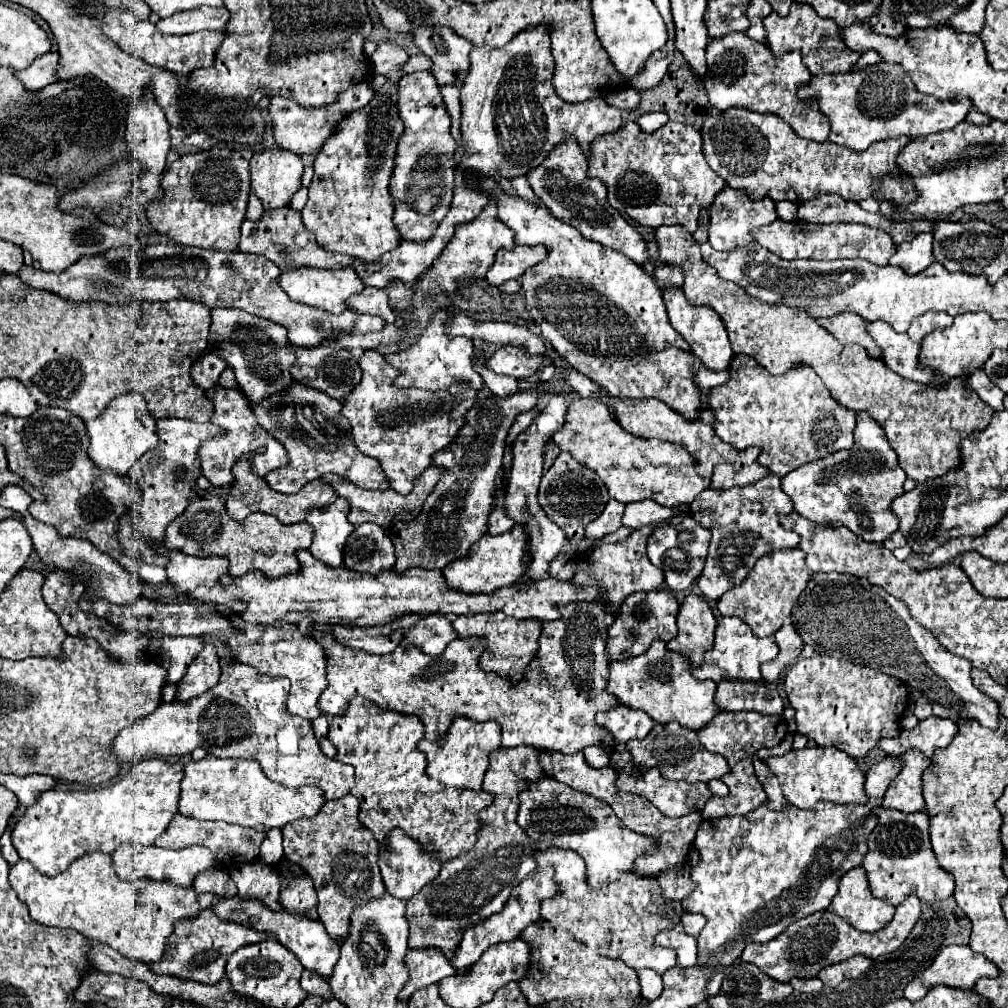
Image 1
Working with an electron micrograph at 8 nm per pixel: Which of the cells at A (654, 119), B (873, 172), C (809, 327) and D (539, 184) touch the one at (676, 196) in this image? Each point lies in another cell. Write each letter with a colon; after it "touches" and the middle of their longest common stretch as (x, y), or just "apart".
A: touches (650, 131)
B: touches (706, 160)
C: touches (676, 224)
D: touches (606, 190)

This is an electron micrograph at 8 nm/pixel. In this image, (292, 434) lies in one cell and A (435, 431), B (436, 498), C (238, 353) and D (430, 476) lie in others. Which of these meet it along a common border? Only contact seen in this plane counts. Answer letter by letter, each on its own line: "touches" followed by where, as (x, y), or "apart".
A: touches (358, 448)
B: apart
C: touches (270, 395)
D: touches (352, 481)

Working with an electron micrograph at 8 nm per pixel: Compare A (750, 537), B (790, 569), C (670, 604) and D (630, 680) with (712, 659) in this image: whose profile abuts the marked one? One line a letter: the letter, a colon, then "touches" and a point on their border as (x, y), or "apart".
A: apart
B: touches (747, 624)
C: apart
D: touches (699, 679)

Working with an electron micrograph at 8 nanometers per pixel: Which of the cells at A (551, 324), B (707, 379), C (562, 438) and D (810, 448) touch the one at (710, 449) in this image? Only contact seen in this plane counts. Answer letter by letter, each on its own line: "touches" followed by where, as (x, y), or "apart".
A: touches (659, 400)
B: apart
C: touches (663, 440)
D: touches (735, 447)

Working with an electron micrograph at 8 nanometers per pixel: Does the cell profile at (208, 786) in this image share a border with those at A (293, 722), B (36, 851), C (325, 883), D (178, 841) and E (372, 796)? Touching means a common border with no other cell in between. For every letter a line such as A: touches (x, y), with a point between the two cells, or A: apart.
A: touches (269, 777)
B: touches (179, 787)
C: touches (304, 817)
D: touches (222, 821)
E: apart

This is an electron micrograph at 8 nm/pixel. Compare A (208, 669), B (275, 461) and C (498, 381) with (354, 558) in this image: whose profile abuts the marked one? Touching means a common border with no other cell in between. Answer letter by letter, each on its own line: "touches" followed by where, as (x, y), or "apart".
A: apart
B: apart
C: apart

